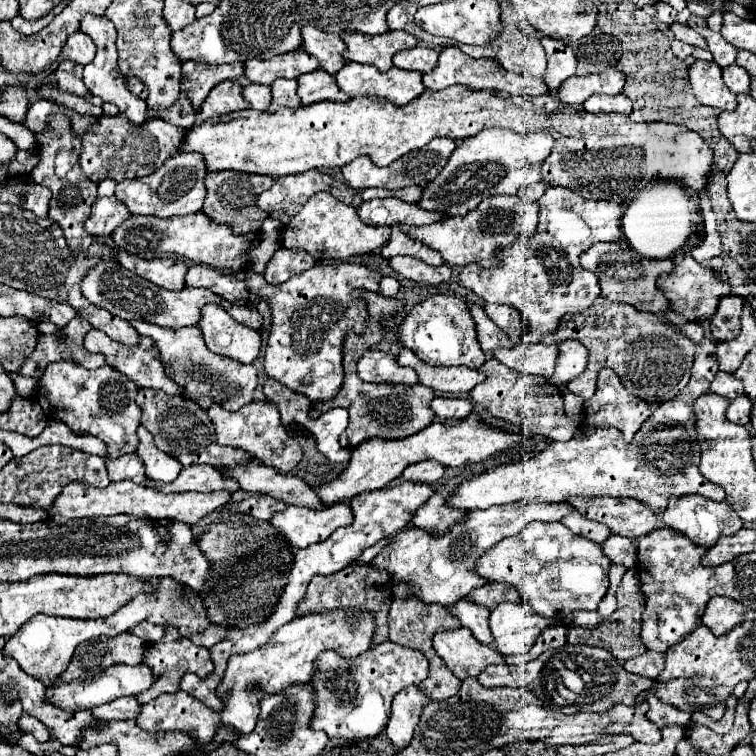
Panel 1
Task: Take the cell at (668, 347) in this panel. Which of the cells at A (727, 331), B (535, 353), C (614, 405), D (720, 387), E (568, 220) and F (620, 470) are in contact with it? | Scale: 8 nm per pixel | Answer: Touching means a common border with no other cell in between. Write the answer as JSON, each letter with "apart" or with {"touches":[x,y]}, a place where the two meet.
{"A":"apart","B":{"touches":[549,343]},"C":{"touches":[620,382]},"D":"apart","E":{"touches":[569,313]},"F":{"touches":[676,395]}}

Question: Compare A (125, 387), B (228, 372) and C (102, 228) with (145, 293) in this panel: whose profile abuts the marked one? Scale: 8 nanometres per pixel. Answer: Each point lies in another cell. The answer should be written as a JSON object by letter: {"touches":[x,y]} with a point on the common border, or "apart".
{"A":"apart","B":{"touches":[160,325]},"C":"apart"}

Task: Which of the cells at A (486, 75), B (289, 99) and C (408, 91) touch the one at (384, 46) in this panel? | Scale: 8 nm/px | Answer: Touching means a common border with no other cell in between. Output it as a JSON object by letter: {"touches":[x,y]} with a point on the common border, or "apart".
{"A":"apart","B":"apart","C":{"touches":[370,64]}}

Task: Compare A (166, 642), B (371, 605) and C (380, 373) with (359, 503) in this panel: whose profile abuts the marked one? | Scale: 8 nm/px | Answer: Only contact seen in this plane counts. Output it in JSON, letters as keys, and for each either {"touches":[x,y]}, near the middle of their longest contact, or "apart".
{"A":{"touches":[199,676]},"B":{"touches":[312,579]},"C":"apart"}

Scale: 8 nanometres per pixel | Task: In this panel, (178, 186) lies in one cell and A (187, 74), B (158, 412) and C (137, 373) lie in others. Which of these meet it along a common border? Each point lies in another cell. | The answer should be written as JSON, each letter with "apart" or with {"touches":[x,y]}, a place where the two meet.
{"A":"apart","B":"apart","C":"apart"}

